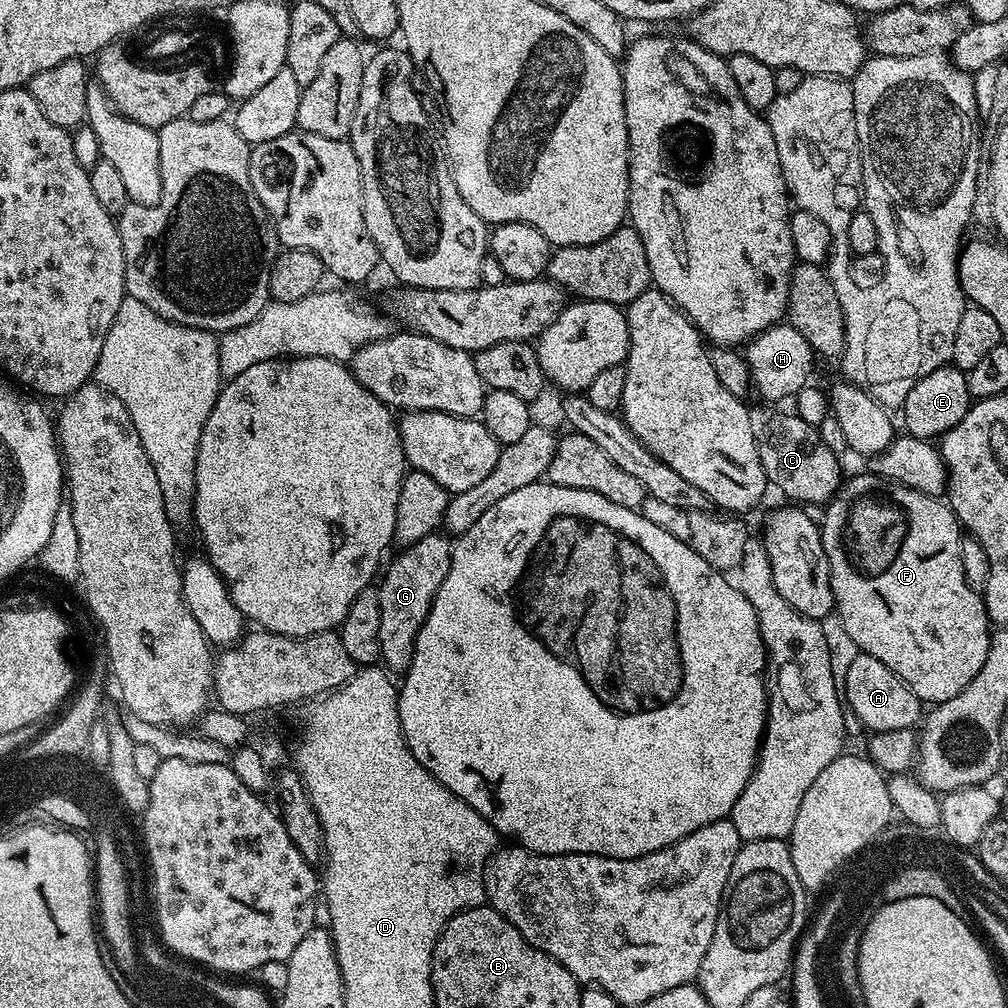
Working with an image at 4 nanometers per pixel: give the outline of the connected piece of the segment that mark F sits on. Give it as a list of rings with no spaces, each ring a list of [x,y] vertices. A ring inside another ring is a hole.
[[[875,474],[868,476],[852,476],[841,483],[836,495],[828,501],[823,509],[824,520],[819,521],[820,537],[826,550],[826,558],[830,568],[830,582],[832,583],[832,593],[836,599],[835,615],[840,615],[840,624],[844,627],[844,632],[857,645],[859,651],[870,654],[870,658],[878,658],[882,666],[890,666],[910,690],[928,706],[935,706],[954,698],[968,683],[982,670],[982,662],[986,662],[988,648],[992,645],[990,635],[990,621],[988,611],[984,609],[984,597],[968,585],[962,570],[962,529],[960,521],[956,519],[951,508],[940,496],[927,496],[918,490],[910,490],[901,484],[894,484],[890,480],[883,480]]]

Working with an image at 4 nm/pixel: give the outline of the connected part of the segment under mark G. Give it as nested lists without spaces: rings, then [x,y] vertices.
[[[444,534],[424,536],[418,542],[400,550],[400,553],[393,558],[392,565],[389,568],[387,565],[383,569],[384,581],[378,584],[380,593],[378,642],[380,660],[385,669],[393,673],[397,672],[396,674],[408,671],[414,654],[414,642],[418,638],[418,630],[430,610],[438,586],[442,586],[442,578],[446,578],[450,570],[452,545],[453,541]]]

